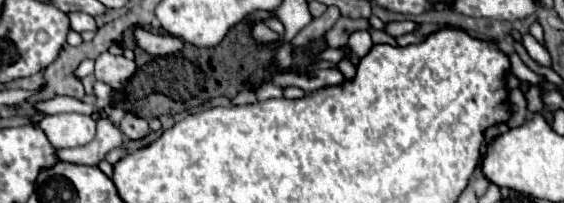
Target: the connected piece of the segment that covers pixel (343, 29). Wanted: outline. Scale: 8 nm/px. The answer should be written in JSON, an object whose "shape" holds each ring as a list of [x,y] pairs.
{"shape":[[[342,16],[342,18],[326,32],[324,40],[326,40],[326,44],[328,44],[330,48],[340,48],[340,46],[346,46],[350,32],[354,32],[354,30],[364,30],[364,28],[366,28],[366,30],[370,28],[370,24],[368,24],[366,18],[352,20],[352,18],[344,18],[344,16]]]}

